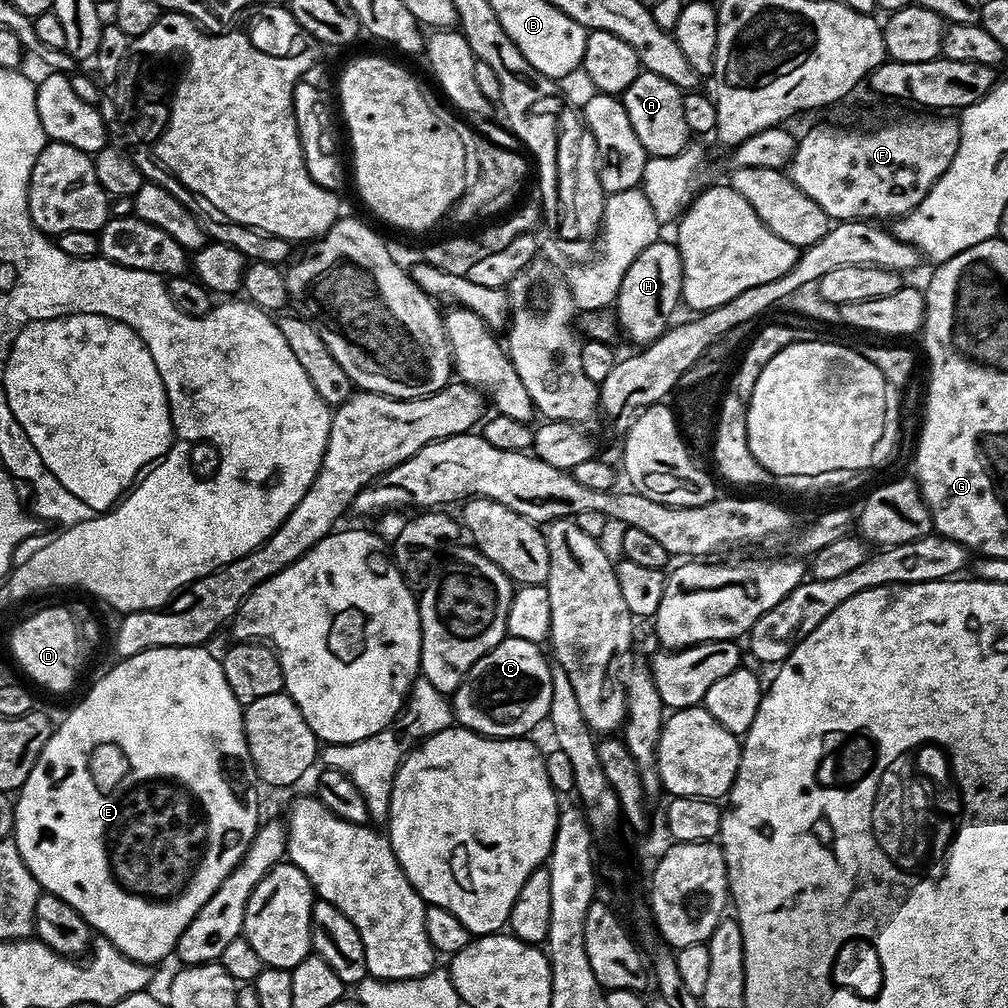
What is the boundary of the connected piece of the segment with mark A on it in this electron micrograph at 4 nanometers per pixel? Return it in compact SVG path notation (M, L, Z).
M642 70L623 92L622 99L626 115L630 117L630 126L634 126L634 134L638 134L638 142L642 142L649 157L673 156L689 147L691 140L688 139L693 139L694 133L690 126L686 126L685 111L682 110L684 92L674 86L670 78Z

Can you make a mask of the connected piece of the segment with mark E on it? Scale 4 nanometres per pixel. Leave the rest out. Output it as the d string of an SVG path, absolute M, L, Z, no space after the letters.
M204 646L194 648L151 648L142 654L134 654L133 656L125 656L116 664L88 693L85 694L84 700L80 700L72 708L72 713L65 718L61 724L55 725L52 737L46 742L46 746L42 750L42 754L38 754L38 762L34 762L34 770L30 770L30 778L26 778L26 782L20 787L20 791L14 800L16 809L16 823L14 825L14 841L16 840L16 848L19 859L26 862L26 866L30 870L30 874L34 874L34 878L40 883L43 891L54 894L58 898L62 898L62 902L70 902L70 906L74 906L74 910L78 910L78 914L82 914L82 918L87 922L93 933L99 934L103 939L109 940L111 944L118 950L122 950L122 954L126 954L126 958L136 960L140 964L156 966L159 960L164 960L167 956L171 957L176 951L176 943L178 938L182 938L182 930L186 930L186 926L190 926L190 922L194 922L194 914L198 914L198 910L202 910L202 906L206 906L206 902L210 902L210 898L214 898L214 890L218 890L218 886L222 886L222 882L226 882L226 878L238 866L238 862L246 854L246 850L252 844L252 839L256 836L256 829L262 823L260 817L260 792L258 781L256 779L256 771L254 770L254 762L250 758L250 750L246 746L246 734L244 733L244 708L238 702L238 698L234 698L234 690L230 690L230 686L226 682L226 674L224 673L224 665L217 659L212 658L208 653L209 649Z

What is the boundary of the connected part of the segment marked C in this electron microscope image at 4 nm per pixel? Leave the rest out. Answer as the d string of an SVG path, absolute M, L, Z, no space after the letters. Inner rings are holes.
M505 635L502 643L470 666L463 682L451 693L455 723L480 736L498 740L527 737L532 734L528 732L544 724L550 710L552 664L540 651L539 644Z

